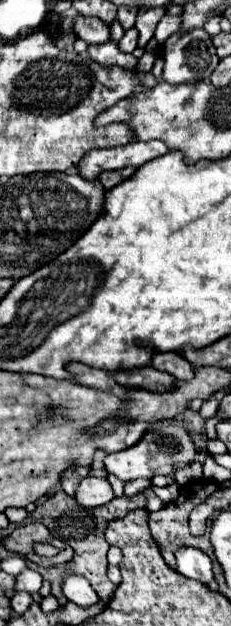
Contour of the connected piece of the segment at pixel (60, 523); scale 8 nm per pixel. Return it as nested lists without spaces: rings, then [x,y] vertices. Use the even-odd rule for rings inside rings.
[[[56,493],[52,495],[42,507],[38,505],[36,511],[32,515],[28,515],[28,519],[38,519],[40,523],[44,523],[50,533],[58,539],[62,539],[64,543],[68,543],[72,549],[74,549],[74,557],[72,561],[64,563],[64,565],[52,565],[52,567],[44,567],[44,565],[36,565],[32,563],[38,573],[52,583],[52,595],[56,595],[58,599],[62,597],[62,581],[64,581],[64,575],[82,575],[86,577],[92,587],[96,589],[98,597],[108,603],[112,599],[112,593],[114,593],[114,583],[108,579],[108,561],[106,561],[106,553],[108,553],[108,543],[104,539],[104,529],[106,529],[106,523],[110,519],[116,519],[116,517],[124,517],[130,509],[136,509],[136,507],[144,507],[148,503],[146,499],[146,493],[138,493],[134,497],[120,497],[120,499],[112,499],[110,503],[102,505],[102,507],[94,507],[94,509],[86,509],[86,507],[80,507],[76,503],[74,497],[66,495],[66,493]]]

